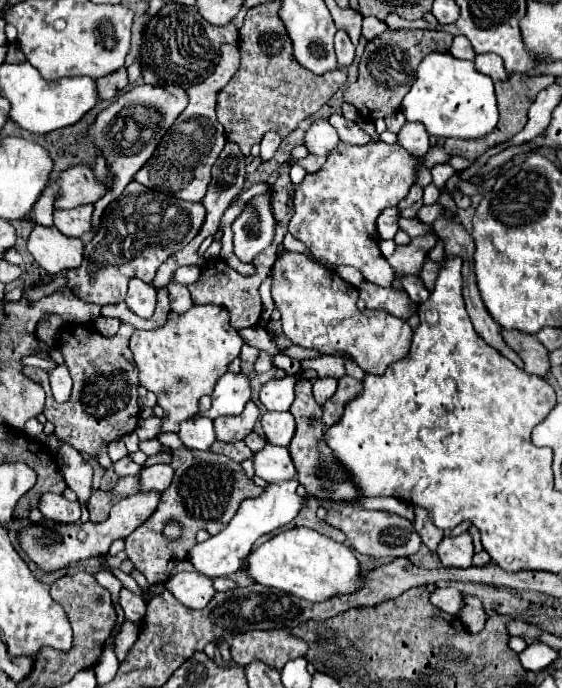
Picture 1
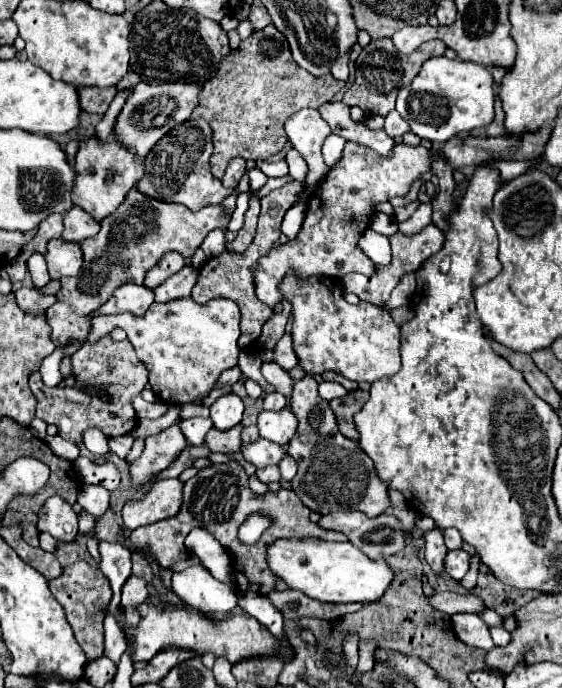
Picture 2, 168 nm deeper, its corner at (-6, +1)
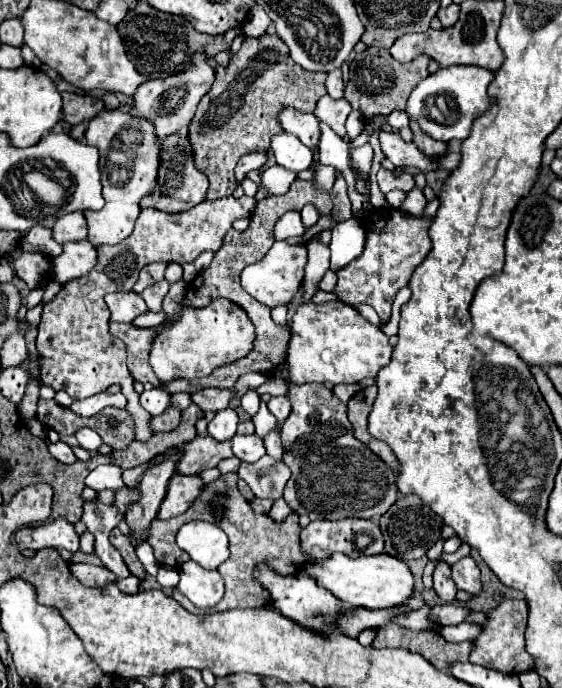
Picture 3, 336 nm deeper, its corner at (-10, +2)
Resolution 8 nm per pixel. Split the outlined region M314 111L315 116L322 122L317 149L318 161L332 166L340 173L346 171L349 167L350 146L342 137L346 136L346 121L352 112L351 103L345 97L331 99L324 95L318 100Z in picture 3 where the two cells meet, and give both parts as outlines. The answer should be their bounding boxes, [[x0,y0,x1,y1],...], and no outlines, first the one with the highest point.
[[314,95,352,137],[317,123,350,172]]

